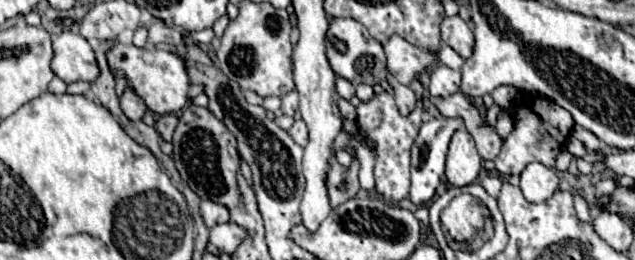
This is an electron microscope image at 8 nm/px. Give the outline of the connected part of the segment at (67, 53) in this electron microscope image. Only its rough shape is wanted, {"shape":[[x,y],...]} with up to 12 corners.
{"shape":[[76,31],[52,35],[54,73],[66,83],[98,79],[90,43]]}

